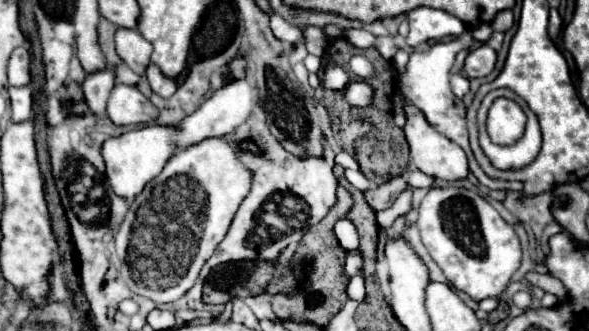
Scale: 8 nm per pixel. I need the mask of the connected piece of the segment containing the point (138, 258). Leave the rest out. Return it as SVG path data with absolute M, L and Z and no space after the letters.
M205 138L183 150L177 150L165 164L163 172L151 180L141 194L135 196L117 236L117 256L121 260L123 280L135 294L147 296L155 302L171 302L183 296L195 284L199 270L227 234L227 228L251 190L253 172L247 170L235 148L223 138Z

